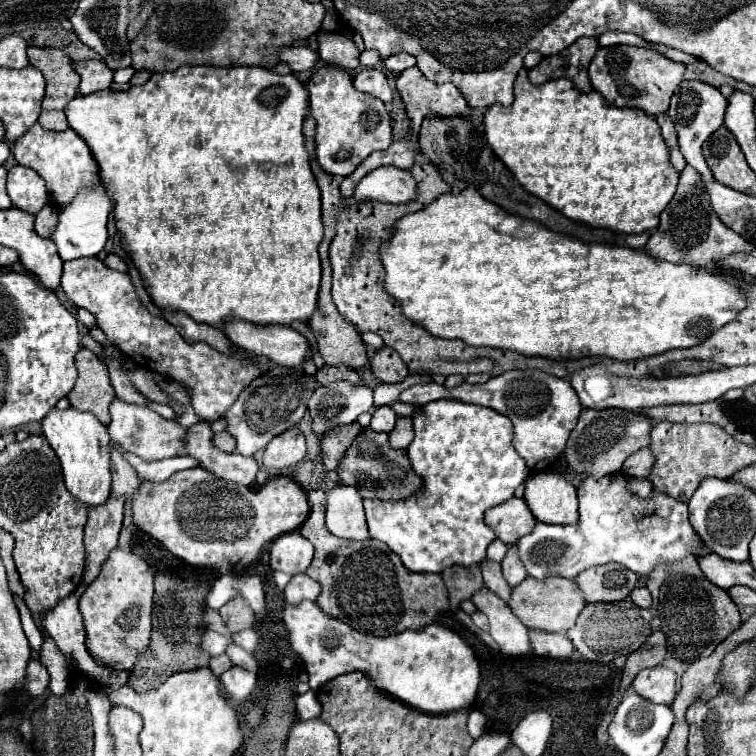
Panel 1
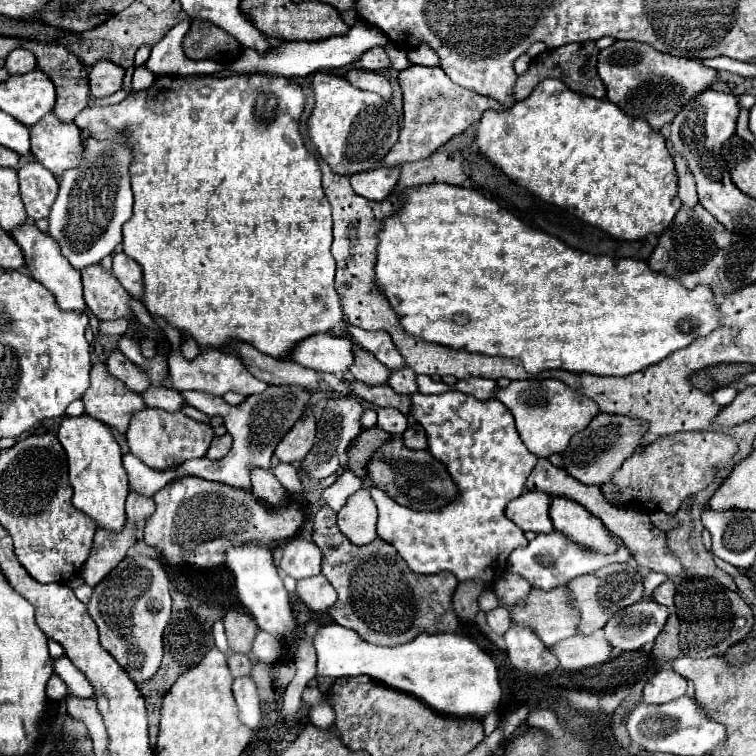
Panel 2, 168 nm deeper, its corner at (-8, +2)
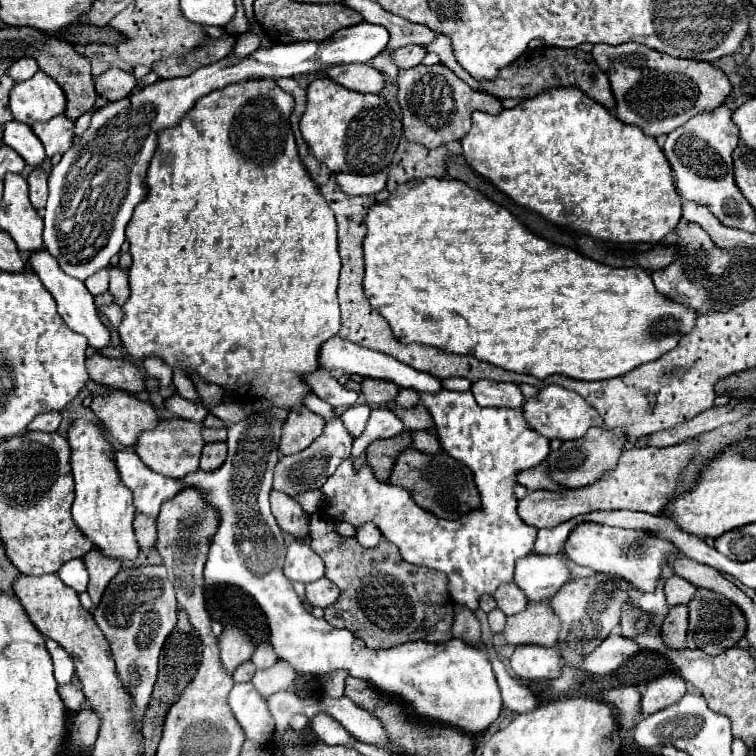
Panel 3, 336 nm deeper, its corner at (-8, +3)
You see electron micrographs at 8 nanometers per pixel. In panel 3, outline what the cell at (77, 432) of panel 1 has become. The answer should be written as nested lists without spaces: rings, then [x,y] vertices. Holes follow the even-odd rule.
[[[74,420],[70,430],[68,430],[68,444],[72,450],[72,458],[70,458],[70,466],[72,466],[72,474],[74,474],[74,482],[76,482],[76,498],[72,504],[72,518],[76,522],[76,526],[94,542],[94,546],[104,552],[106,556],[112,558],[136,558],[140,546],[134,538],[134,530],[132,530],[132,518],[134,518],[134,506],[130,502],[130,490],[126,490],[126,486],[120,480],[116,462],[114,462],[114,446],[106,440],[102,428],[98,424],[94,424],[92,420]]]

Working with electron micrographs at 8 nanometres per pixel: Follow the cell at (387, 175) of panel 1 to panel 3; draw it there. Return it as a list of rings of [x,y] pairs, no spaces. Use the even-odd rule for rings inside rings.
[[[386,172],[360,176],[360,174],[336,174],[338,186],[350,196],[372,196],[384,190]]]

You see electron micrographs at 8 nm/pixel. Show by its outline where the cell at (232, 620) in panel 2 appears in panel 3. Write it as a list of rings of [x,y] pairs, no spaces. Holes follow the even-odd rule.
[[[226,626],[218,642],[220,642],[220,658],[228,672],[234,672],[238,664],[250,660],[256,648],[252,638],[242,628],[236,628],[236,626]]]

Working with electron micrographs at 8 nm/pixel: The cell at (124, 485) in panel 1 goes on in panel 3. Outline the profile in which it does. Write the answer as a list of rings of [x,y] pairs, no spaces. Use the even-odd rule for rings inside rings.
[[[136,512],[134,514],[134,532],[136,532],[136,540],[142,550],[154,548],[154,542],[156,542],[156,520],[154,518]]]

